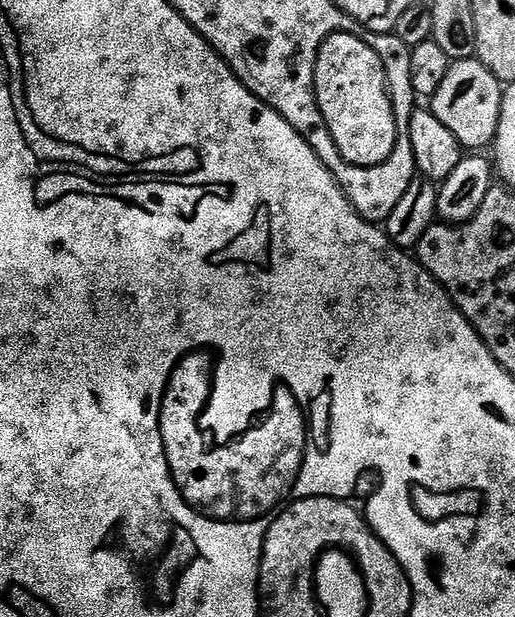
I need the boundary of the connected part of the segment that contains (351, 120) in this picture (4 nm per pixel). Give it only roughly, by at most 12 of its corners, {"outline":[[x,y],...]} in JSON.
{"outline":[[353,33],[319,48],[315,101],[343,161],[396,149],[382,54]]}

